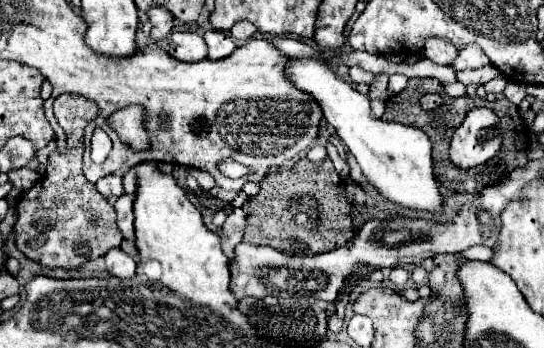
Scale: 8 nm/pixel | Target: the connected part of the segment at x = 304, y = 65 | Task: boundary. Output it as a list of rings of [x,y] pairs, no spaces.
[[[291,57],[287,73],[295,87],[311,93],[319,101],[327,123],[335,127],[341,141],[357,159],[367,183],[373,185],[383,199],[405,209],[431,213],[435,217],[445,211],[443,195],[433,175],[431,141],[425,131],[373,117],[369,109],[369,97],[355,91],[349,81],[337,77],[327,63]]]

